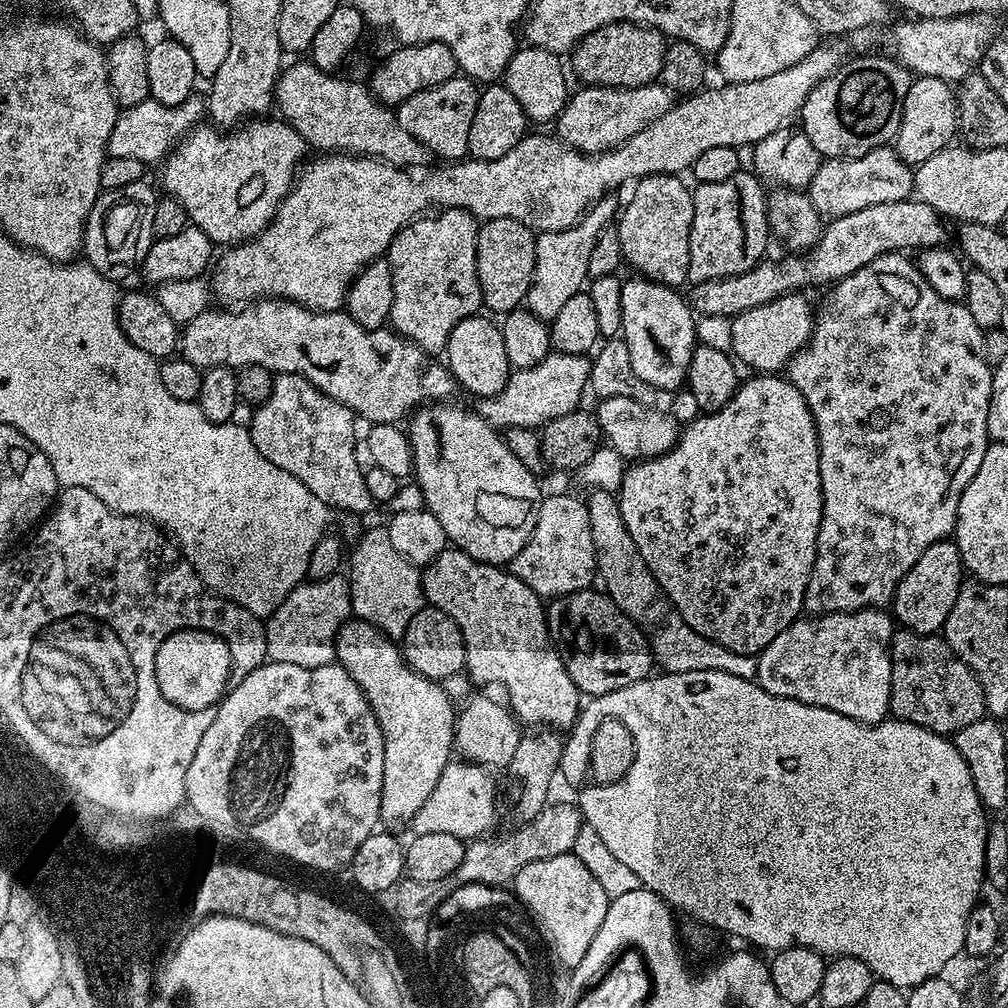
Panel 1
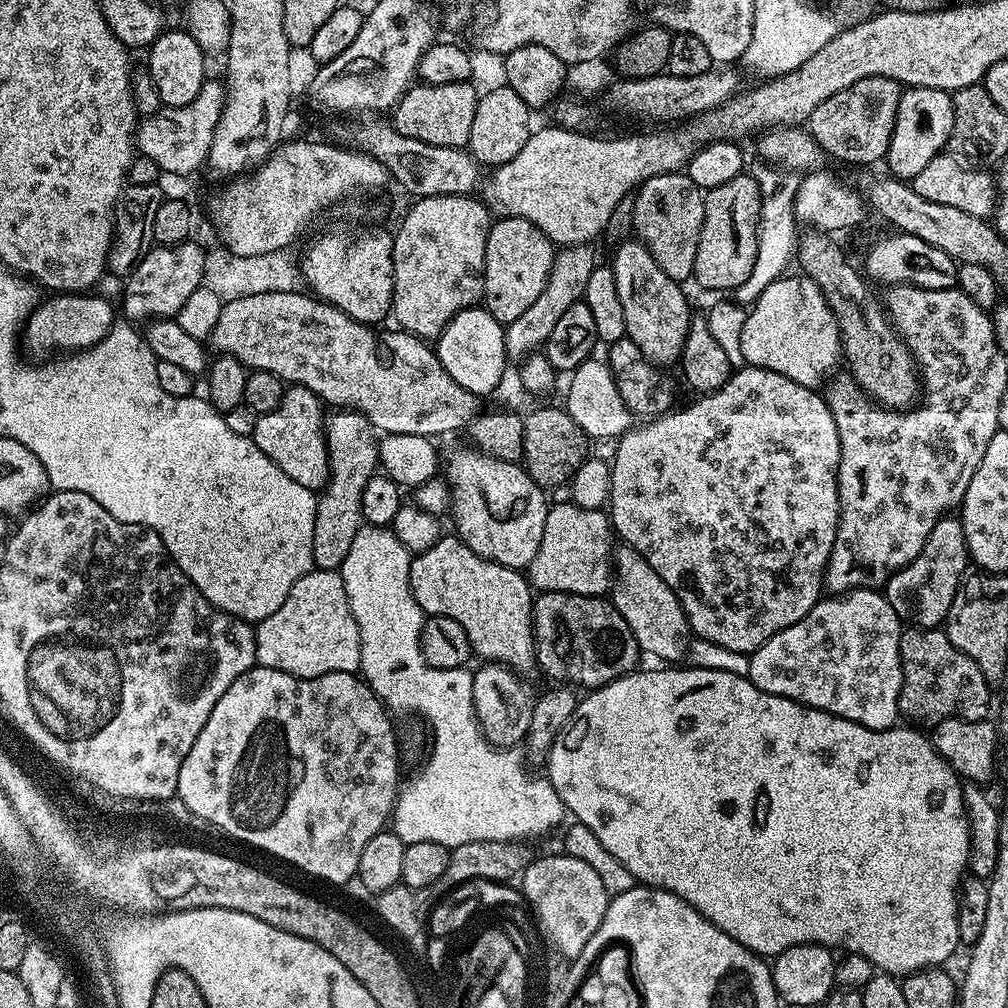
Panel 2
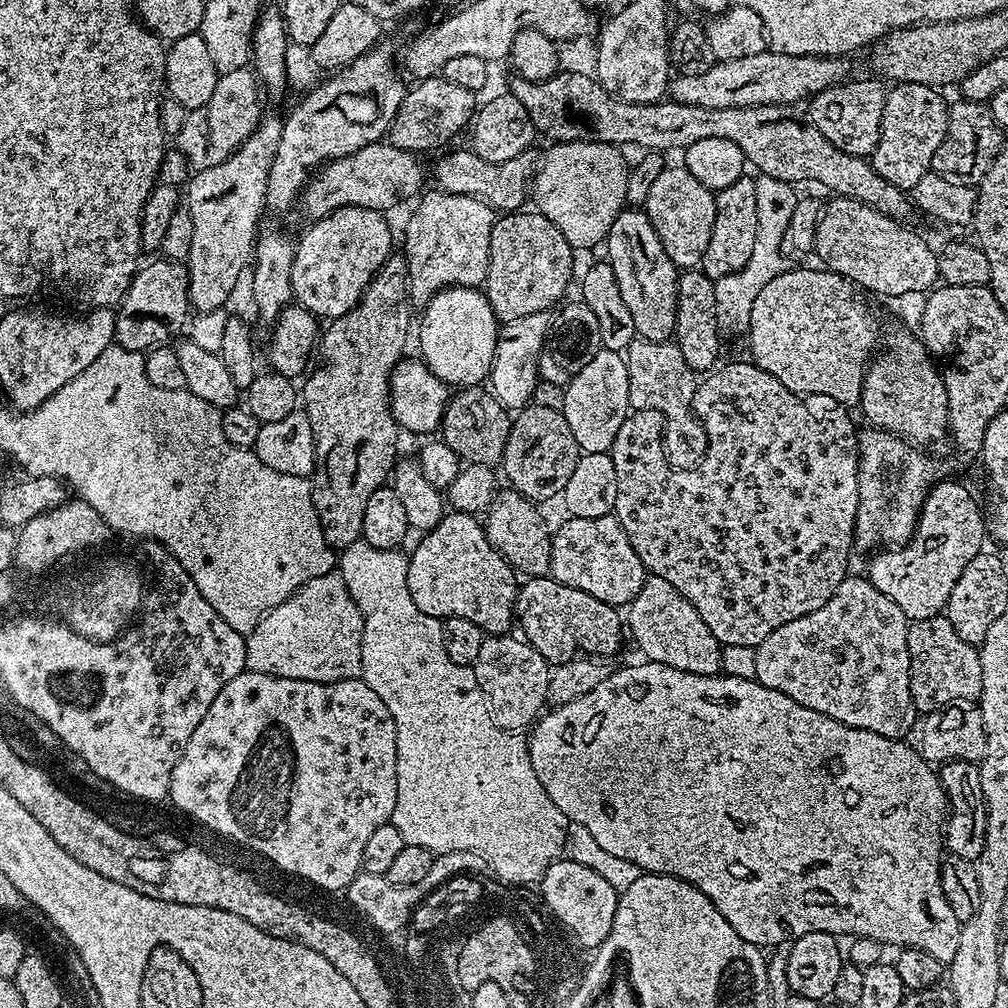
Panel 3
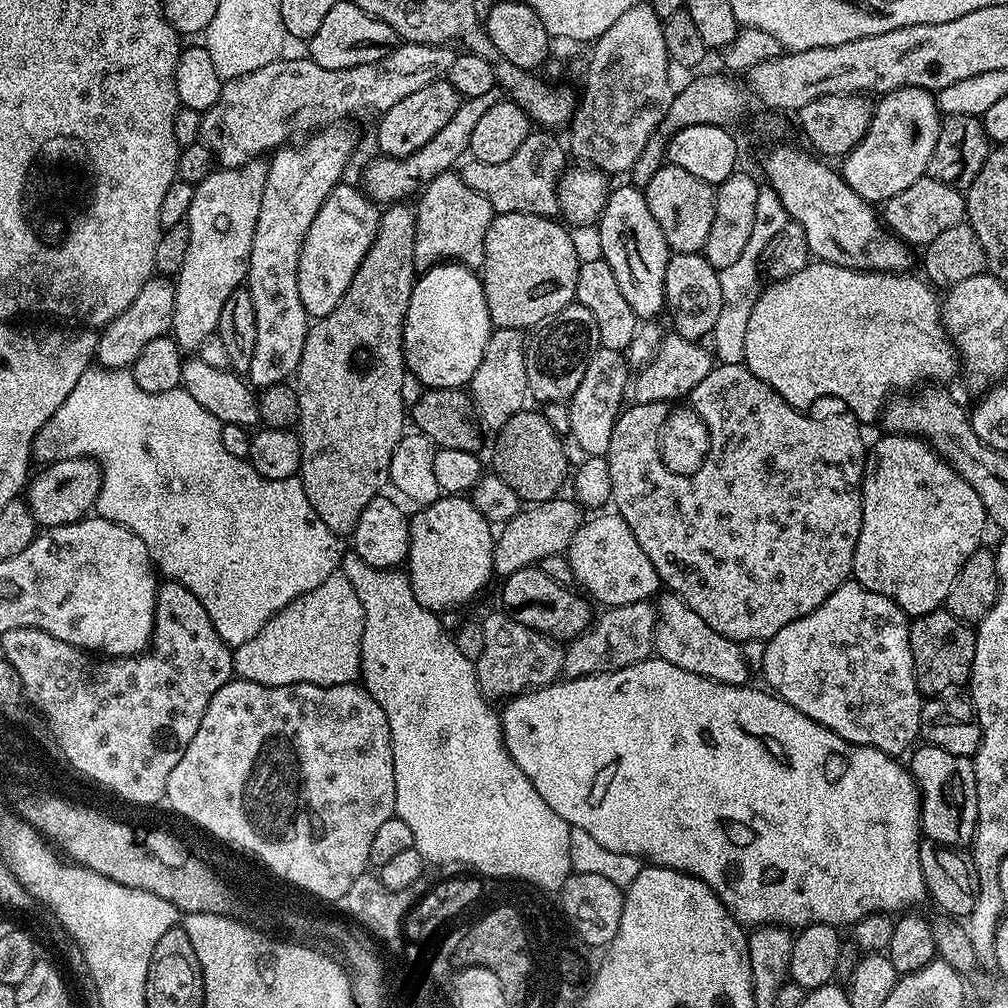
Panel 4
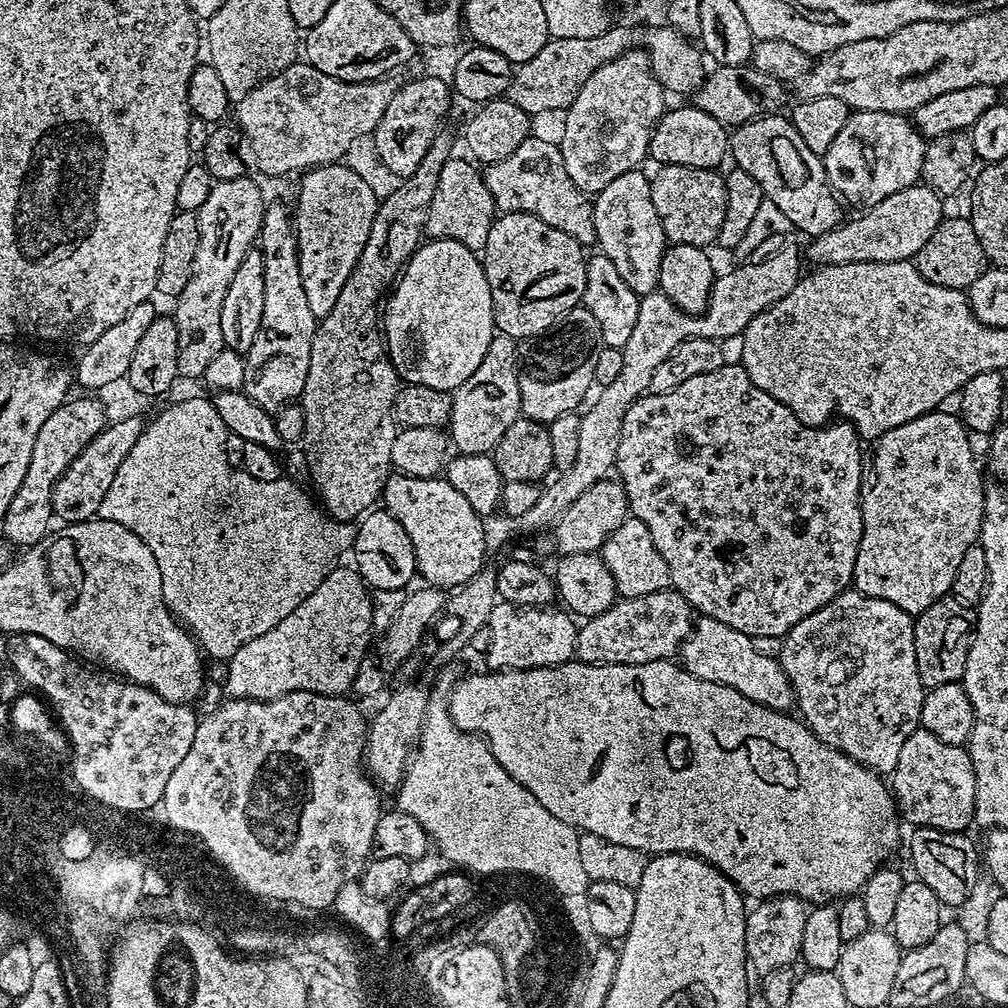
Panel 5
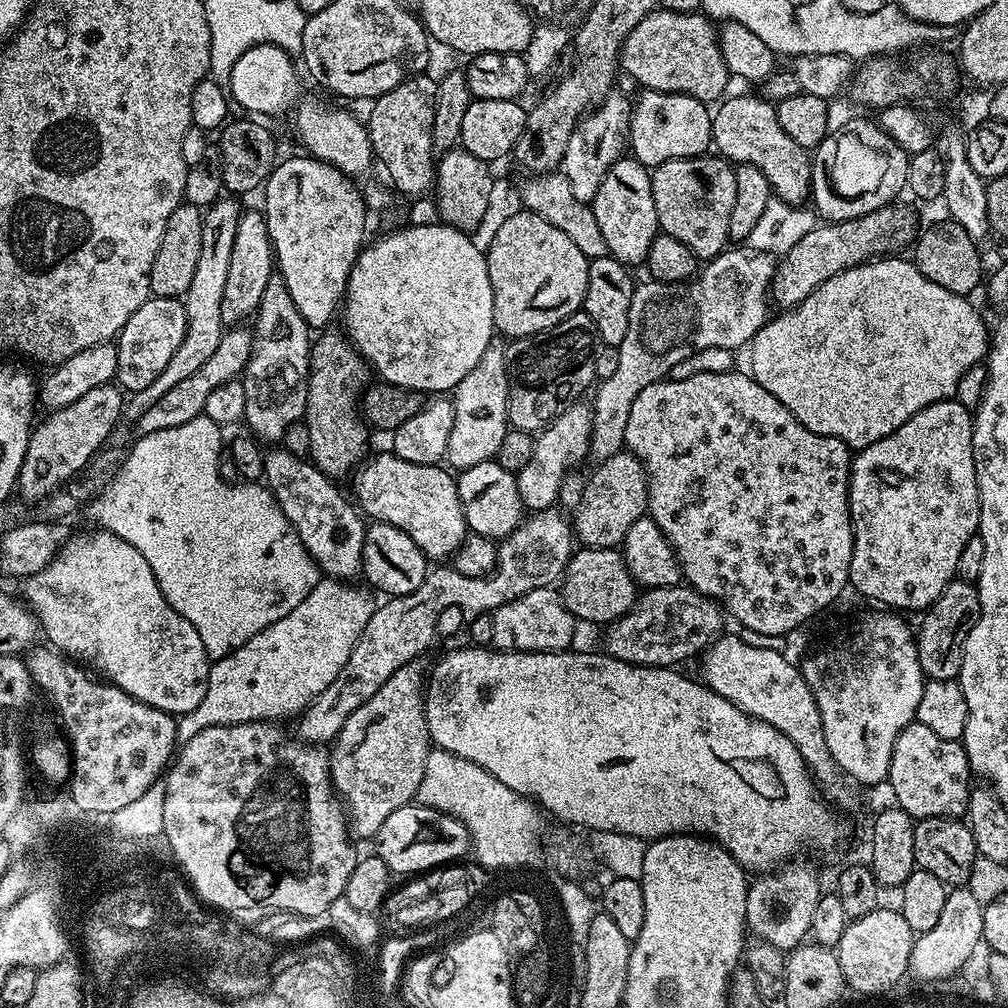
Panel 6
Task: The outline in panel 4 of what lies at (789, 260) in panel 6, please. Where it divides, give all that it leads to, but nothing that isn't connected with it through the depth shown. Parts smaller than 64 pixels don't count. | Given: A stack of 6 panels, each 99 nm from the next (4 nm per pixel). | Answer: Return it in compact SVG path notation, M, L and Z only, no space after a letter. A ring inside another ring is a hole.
M927 174L914 182L914 186L902 190L902 194L894 194L894 198L885 200L882 205L882 220L888 231L909 246L930 243L942 234L942 230L950 230L950 226L961 223L965 216L966 200L961 189L951 188L946 182Z

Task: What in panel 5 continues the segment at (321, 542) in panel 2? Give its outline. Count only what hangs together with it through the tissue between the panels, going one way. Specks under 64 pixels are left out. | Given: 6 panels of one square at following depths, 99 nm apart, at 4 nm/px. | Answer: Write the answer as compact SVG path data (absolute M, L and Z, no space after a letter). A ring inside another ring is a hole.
M447 130L437 132L434 142L430 142L430 150L426 150L426 158L418 162L418 170L403 177L397 183L400 185L385 200L383 197L377 203L374 226L370 226L370 238L366 238L366 246L362 246L362 254L350 278L346 278L346 286L342 286L341 292L338 293L338 302L334 302L334 310L323 316L316 326L310 350L310 370L306 370L306 386L298 404L303 409L305 420L302 439L304 464L308 467L308 476L312 479L317 494L320 495L319 503L323 511L333 520L359 521L360 517L375 505L372 503L381 499L384 484L393 471L390 450L394 446L398 425L392 411L394 398L400 393L402 381L390 362L384 343L382 297L389 291L390 286L396 283L396 278L403 272L408 259L420 247L425 235L424 227L426 214L430 210L430 198L434 198L434 190L438 187L438 174L442 174L442 166L446 161L453 159L453 156L451 134Z

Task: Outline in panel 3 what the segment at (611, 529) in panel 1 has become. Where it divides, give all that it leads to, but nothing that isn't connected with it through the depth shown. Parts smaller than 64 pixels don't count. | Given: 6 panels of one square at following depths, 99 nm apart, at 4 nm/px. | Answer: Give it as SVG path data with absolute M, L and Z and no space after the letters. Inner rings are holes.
M645 575L638 598L627 605L626 628L631 639L632 636L636 639L645 661L674 666L674 670L686 670L690 674L703 676L714 676L721 671L722 645L718 638L710 634L710 626L702 622L698 610L694 610L694 606L690 606L690 602L686 602L686 598L682 598L682 594L678 594L678 590L666 582L666 578Z

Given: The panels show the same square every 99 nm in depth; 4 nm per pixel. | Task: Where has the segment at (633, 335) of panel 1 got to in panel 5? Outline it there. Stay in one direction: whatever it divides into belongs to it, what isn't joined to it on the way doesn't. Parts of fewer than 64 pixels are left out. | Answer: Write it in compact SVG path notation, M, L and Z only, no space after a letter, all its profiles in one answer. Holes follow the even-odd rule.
M637 170L635 172L627 172L626 174L618 174L618 178L614 178L614 182L610 182L610 186L606 186L602 191L595 193L594 199L592 200L592 209L594 210L594 230L596 231L596 244L598 245L599 251L606 258L610 258L610 262L614 262L615 268L618 269L618 274L622 274L622 279L626 281L626 286L630 286L630 290L634 290L634 294L638 297L657 291L660 283L660 279L658 278L658 270L662 266L662 254L664 253L664 249L666 247L666 237L664 235L664 231L662 230L662 222L658 218L658 210L654 210L654 202L652 201L652 181L647 175L644 177L642 173L643 171Z

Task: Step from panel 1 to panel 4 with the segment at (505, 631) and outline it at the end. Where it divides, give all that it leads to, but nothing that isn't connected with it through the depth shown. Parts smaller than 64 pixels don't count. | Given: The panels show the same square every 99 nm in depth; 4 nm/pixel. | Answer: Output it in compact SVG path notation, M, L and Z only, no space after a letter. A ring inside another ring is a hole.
M444 494L441 495L439 500L435 500L432 504L423 505L419 509L420 512L415 517L411 517L408 526L408 558L406 561L406 575L408 581L412 584L414 590L414 598L418 598L418 602L424 607L428 608L431 612L437 614L444 614L447 608L460 608L463 604L468 604L484 587L488 584L488 579L493 579L494 573L492 570L492 546L494 543L494 528L489 524L486 518L482 518L482 514L478 514L478 510L472 504L471 499L464 494Z

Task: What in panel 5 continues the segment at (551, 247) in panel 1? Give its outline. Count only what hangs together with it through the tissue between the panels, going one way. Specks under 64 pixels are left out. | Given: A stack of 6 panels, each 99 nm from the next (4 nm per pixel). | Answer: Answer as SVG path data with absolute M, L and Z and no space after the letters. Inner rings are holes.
M503 334L493 335L490 346L486 346L486 358L478 365L478 370L462 382L452 393L452 418L450 421L450 444L459 455L491 453L502 434L506 433L510 424L522 416L520 410L520 391L518 390L518 370L520 354L517 341Z

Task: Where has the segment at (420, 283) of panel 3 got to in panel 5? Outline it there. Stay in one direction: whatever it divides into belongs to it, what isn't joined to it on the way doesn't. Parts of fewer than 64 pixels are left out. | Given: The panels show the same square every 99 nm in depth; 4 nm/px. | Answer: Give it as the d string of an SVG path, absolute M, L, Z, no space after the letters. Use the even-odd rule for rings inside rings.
M453 158L442 166L442 174L438 174L438 187L434 190L434 198L430 198L430 210L426 214L425 233L433 240L453 240L462 242L470 251L483 253L486 238L490 235L490 226L497 218L498 209L490 190L486 190L483 171L471 159Z

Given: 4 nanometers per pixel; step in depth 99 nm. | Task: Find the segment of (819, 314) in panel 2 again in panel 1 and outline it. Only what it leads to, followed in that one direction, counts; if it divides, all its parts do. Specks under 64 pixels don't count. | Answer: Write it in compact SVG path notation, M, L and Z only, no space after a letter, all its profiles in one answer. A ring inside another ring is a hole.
M799 291L787 292L754 310L731 317L732 351L736 360L744 362L751 370L760 374L776 374L787 365L795 352L807 344L812 336L814 308Z

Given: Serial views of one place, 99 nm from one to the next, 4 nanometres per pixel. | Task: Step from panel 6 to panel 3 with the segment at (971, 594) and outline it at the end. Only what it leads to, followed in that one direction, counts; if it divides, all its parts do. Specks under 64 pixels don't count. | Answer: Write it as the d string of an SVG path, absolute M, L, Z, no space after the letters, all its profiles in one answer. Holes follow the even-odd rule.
M947 615L913 620L908 625L910 654L910 698L917 713L936 712L951 704L972 702L982 690L982 662L977 645L958 638Z

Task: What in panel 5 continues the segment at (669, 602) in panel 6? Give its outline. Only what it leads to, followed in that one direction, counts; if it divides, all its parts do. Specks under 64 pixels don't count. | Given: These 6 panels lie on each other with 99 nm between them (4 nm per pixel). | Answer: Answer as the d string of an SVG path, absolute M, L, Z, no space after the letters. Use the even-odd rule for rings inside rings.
M671 587L661 592L642 594L642 598L620 598L610 606L610 610L602 610L602 614L589 616L579 625L576 633L575 659L584 664L645 664L655 660L666 660L675 657L680 647L688 639L694 623L694 609Z

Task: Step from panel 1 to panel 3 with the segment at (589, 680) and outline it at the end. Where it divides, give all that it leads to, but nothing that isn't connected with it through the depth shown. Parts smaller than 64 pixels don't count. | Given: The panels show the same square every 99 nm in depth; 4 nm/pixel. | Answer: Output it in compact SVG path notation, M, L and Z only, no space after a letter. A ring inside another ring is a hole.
M538 576L538 577L530 578L530 579L527 579L526 581L523 581L521 583L521 586L517 589L517 593L516 593L515 617L516 617L518 626L520 624L522 628L522 630L520 630L521 635L523 636L523 639L527 640L529 644L532 644L534 646L534 650L538 650L538 654L542 654L542 658L544 660L547 660L549 665L552 665L552 666L561 664L562 662L570 662L571 660L575 660L577 659L577 657L581 655L581 653L583 653L583 655L588 658L608 658L604 656L610 655L611 652L618 651L620 648L620 643L622 643L624 640L624 636L626 640L626 632L625 632L625 629L622 627L621 613L619 616L619 614L616 612L619 612L619 611L617 611L617 609L613 607L613 605L607 604L606 602L598 602L598 598L594 598L593 596L591 596L591 594L586 594L586 590L574 590L574 586L559 586L558 588L556 581L549 578L548 576ZM556 592L560 594L560 624L536 624L536 619L538 619L539 616L544 616L544 615L552 616L555 614L556 608L554 605L548 604L548 600L554 599L556 596Z

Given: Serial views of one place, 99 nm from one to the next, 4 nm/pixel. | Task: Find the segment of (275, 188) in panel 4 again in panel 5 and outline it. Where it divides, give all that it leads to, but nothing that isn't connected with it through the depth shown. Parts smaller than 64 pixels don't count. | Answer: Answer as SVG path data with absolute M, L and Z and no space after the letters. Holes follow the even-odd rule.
M269 203L264 209L262 226L258 237L258 247L262 254L262 279L264 282L264 304L262 306L262 322L258 334L254 338L254 346L244 356L244 387L246 395L262 410L273 414L286 407L295 404L304 394L306 386L306 370L310 370L310 350L314 342L314 334L318 317L314 310L310 310L306 302L306 294L302 290L302 274L298 266L298 246L296 245L296 233L294 220L280 204Z

